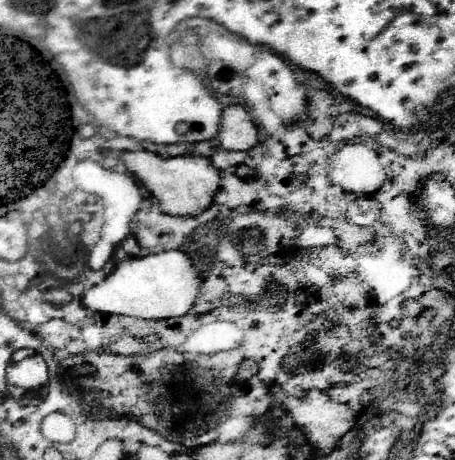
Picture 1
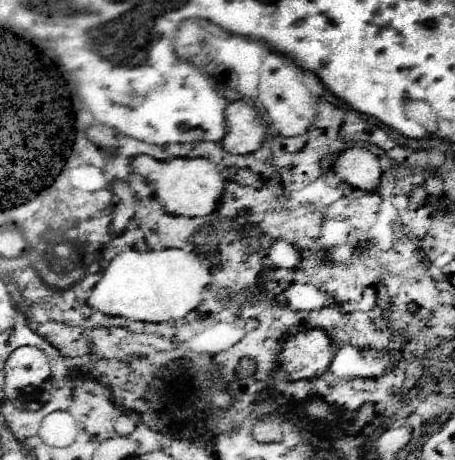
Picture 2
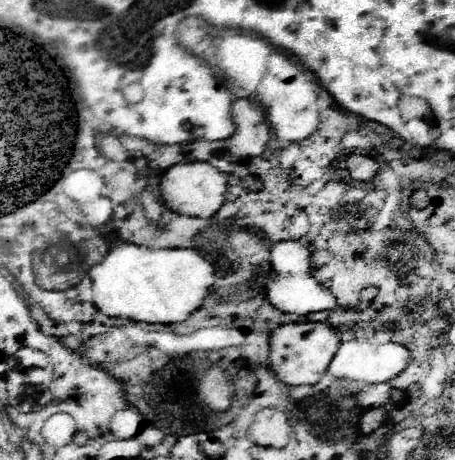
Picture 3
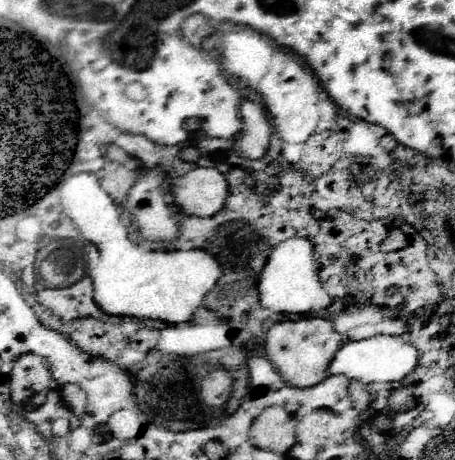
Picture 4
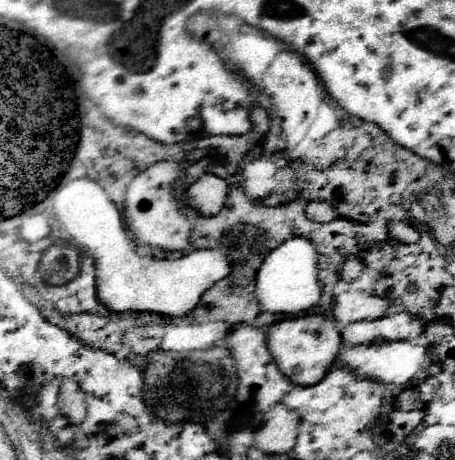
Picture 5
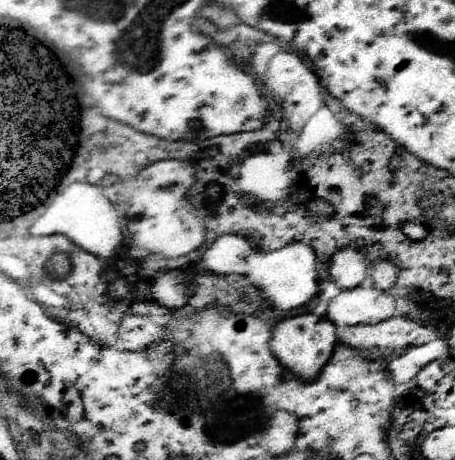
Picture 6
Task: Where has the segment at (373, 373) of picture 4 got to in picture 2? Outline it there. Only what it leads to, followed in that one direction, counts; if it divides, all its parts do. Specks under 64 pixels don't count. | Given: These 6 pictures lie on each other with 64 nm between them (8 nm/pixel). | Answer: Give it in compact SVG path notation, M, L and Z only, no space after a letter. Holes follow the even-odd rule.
M344 344L338 348L328 372L322 375L322 380L329 386L335 385L335 380L341 378L380 378L394 370L404 354L400 350L384 350L378 352L372 346L352 346Z

